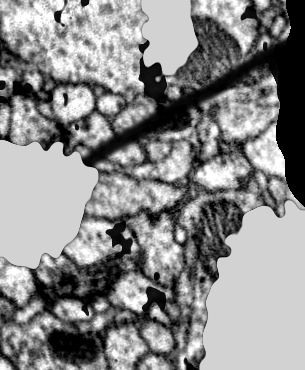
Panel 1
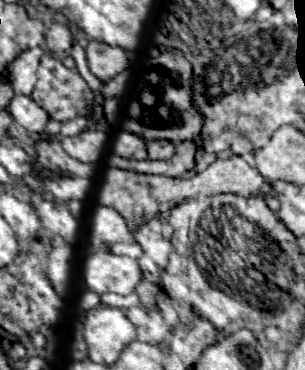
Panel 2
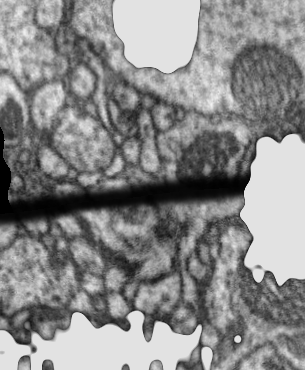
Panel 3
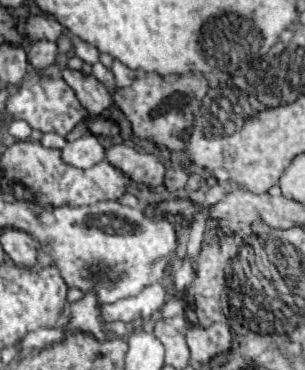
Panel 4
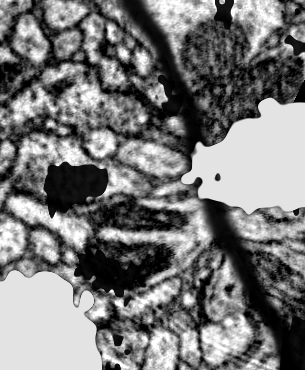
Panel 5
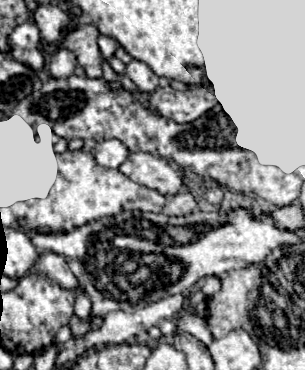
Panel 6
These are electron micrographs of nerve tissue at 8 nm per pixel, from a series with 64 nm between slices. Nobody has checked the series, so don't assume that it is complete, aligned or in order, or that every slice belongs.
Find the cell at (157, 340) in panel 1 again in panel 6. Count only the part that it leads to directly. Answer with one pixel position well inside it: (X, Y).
(203, 368)

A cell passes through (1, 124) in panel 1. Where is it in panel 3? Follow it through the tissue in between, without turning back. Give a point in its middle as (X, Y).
(45, 104)

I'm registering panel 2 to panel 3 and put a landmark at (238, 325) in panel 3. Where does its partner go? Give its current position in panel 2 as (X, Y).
(207, 313)

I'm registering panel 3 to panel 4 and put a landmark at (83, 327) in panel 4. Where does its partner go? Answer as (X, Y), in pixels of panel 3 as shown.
(96, 313)

